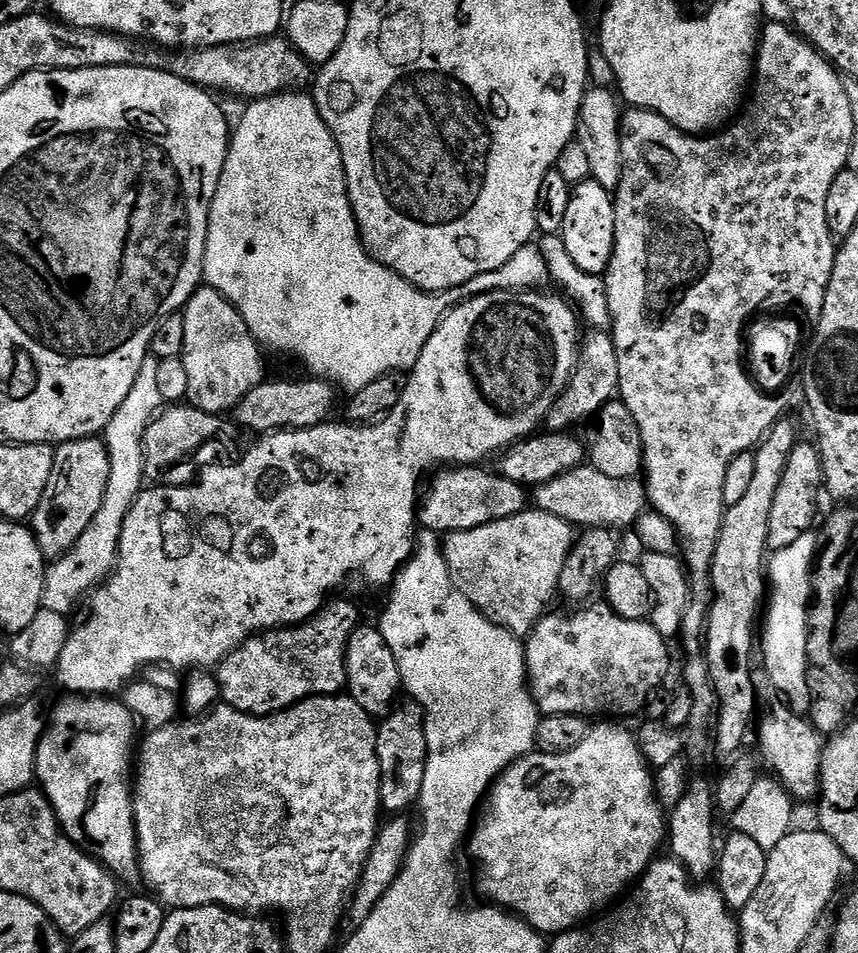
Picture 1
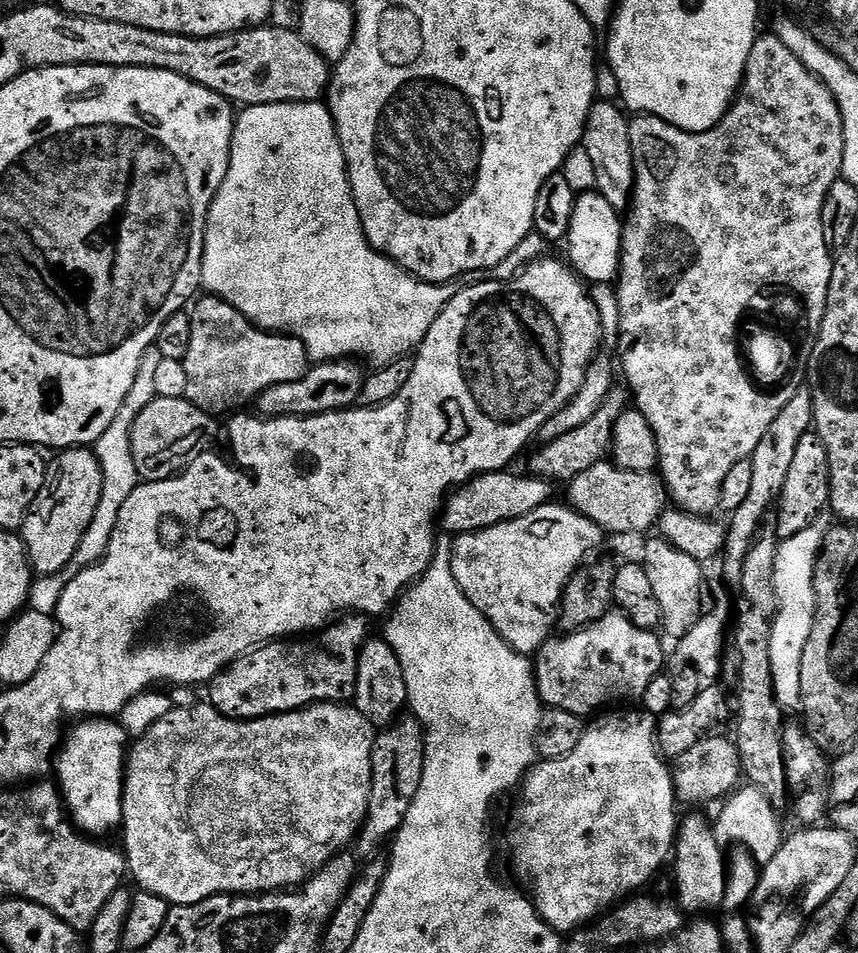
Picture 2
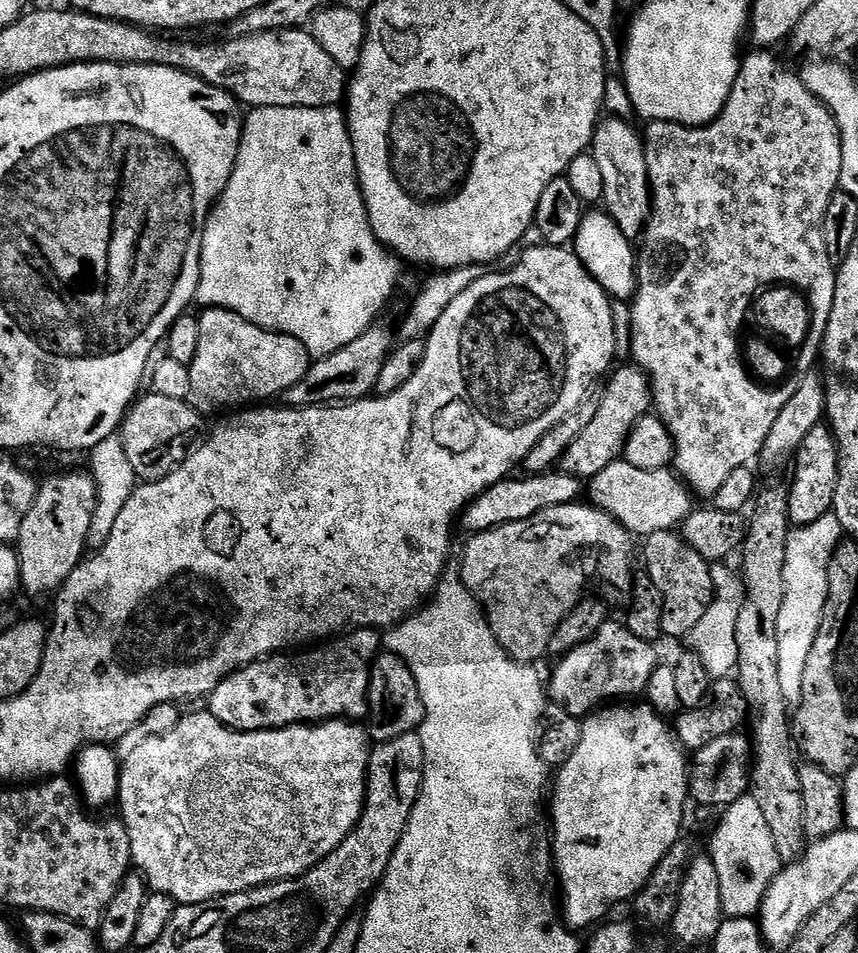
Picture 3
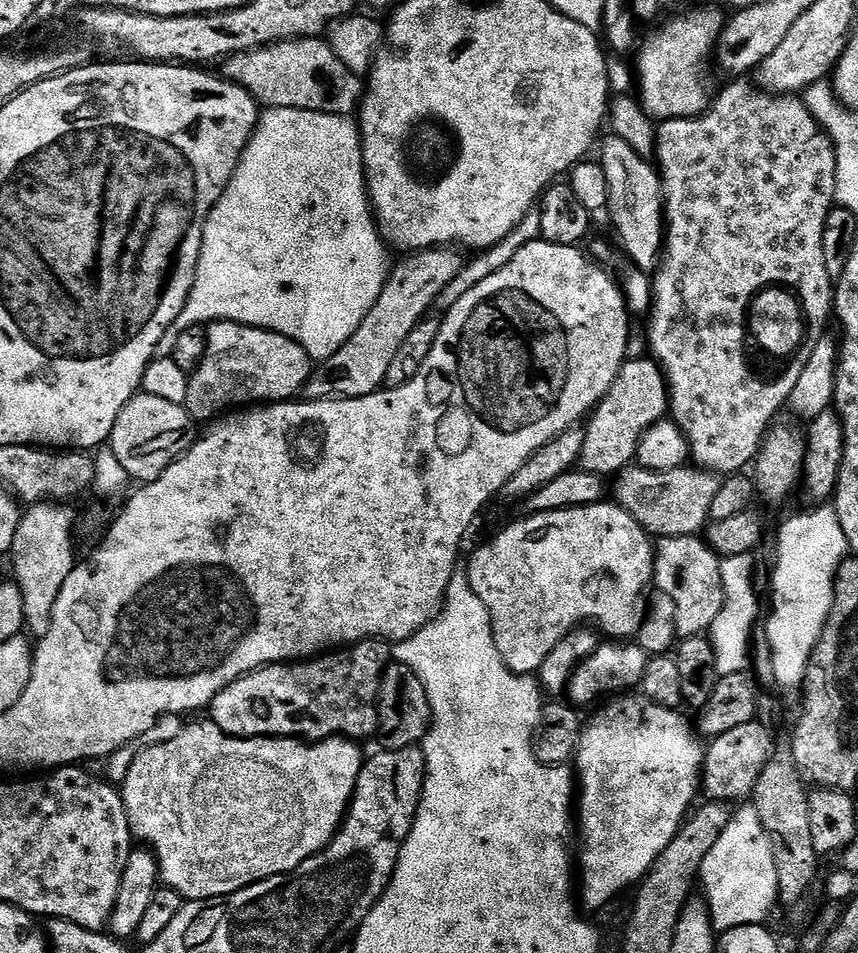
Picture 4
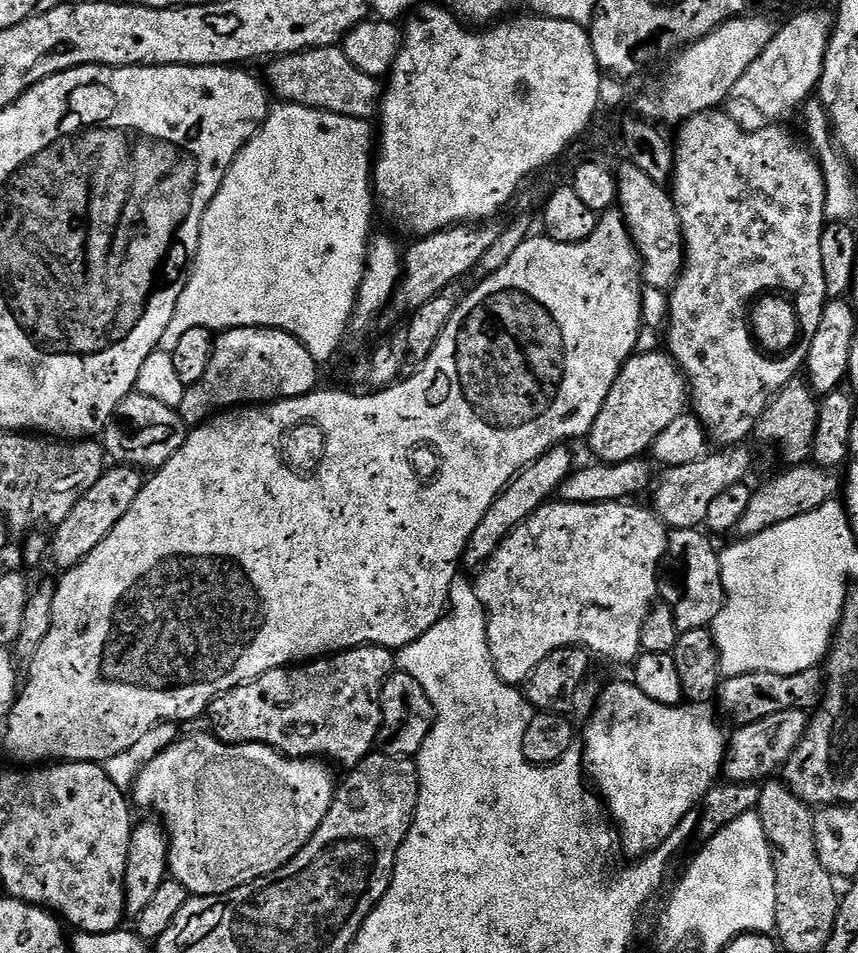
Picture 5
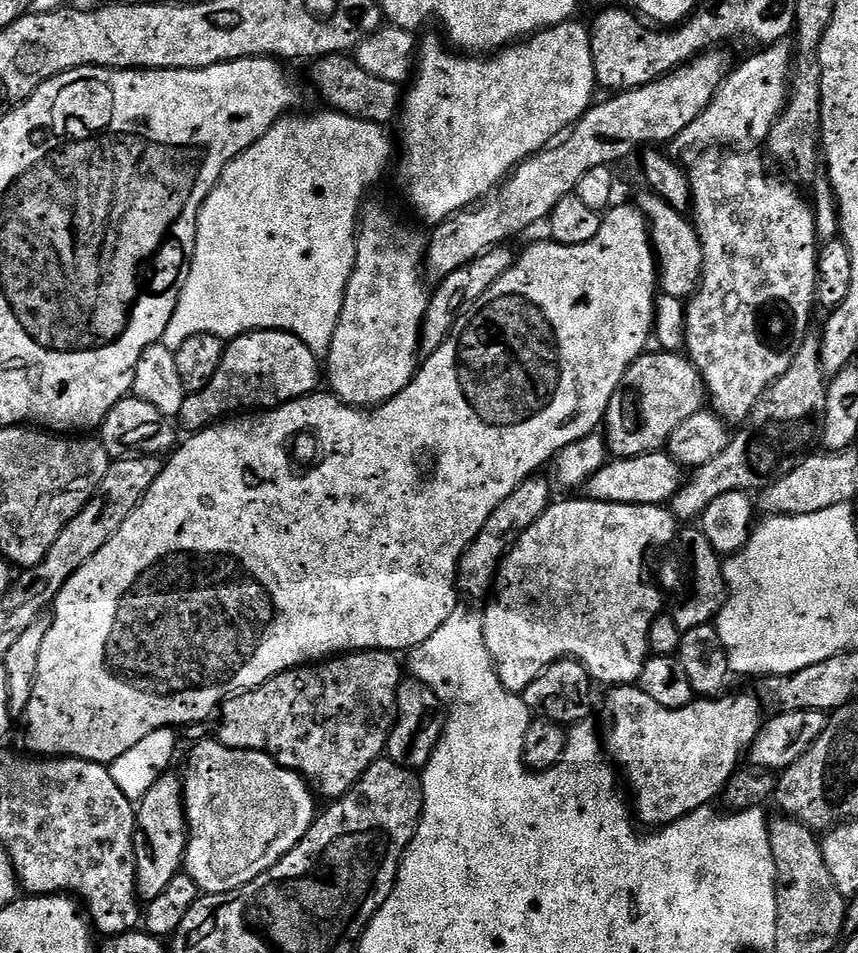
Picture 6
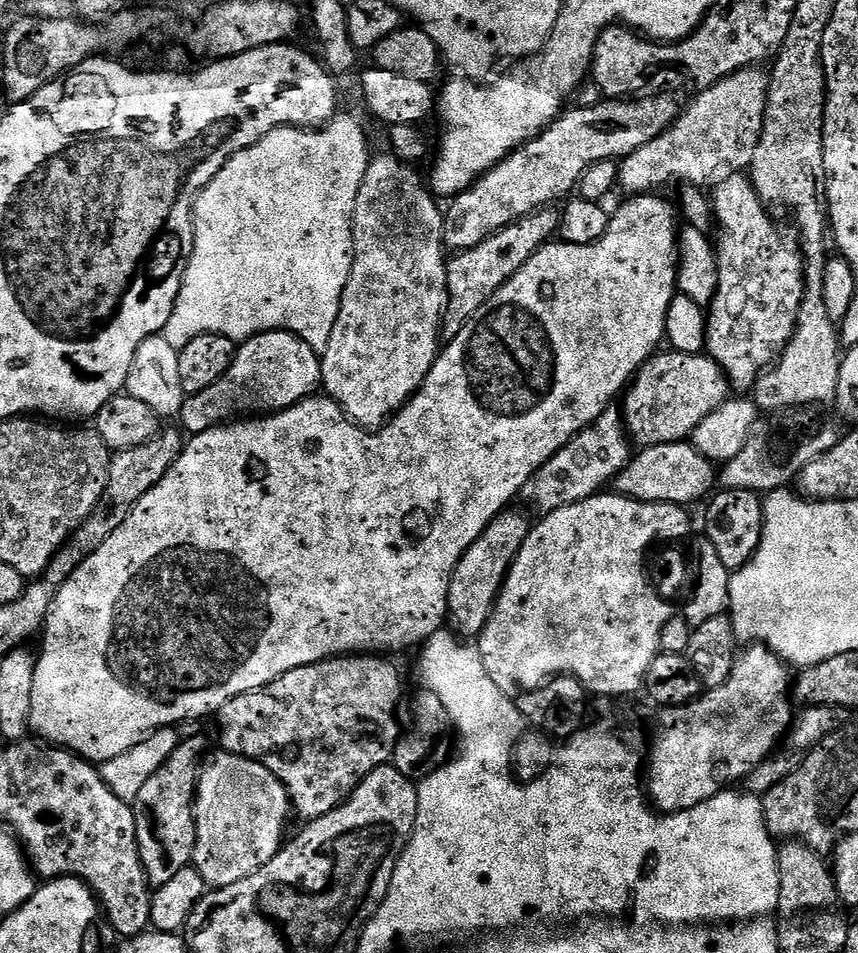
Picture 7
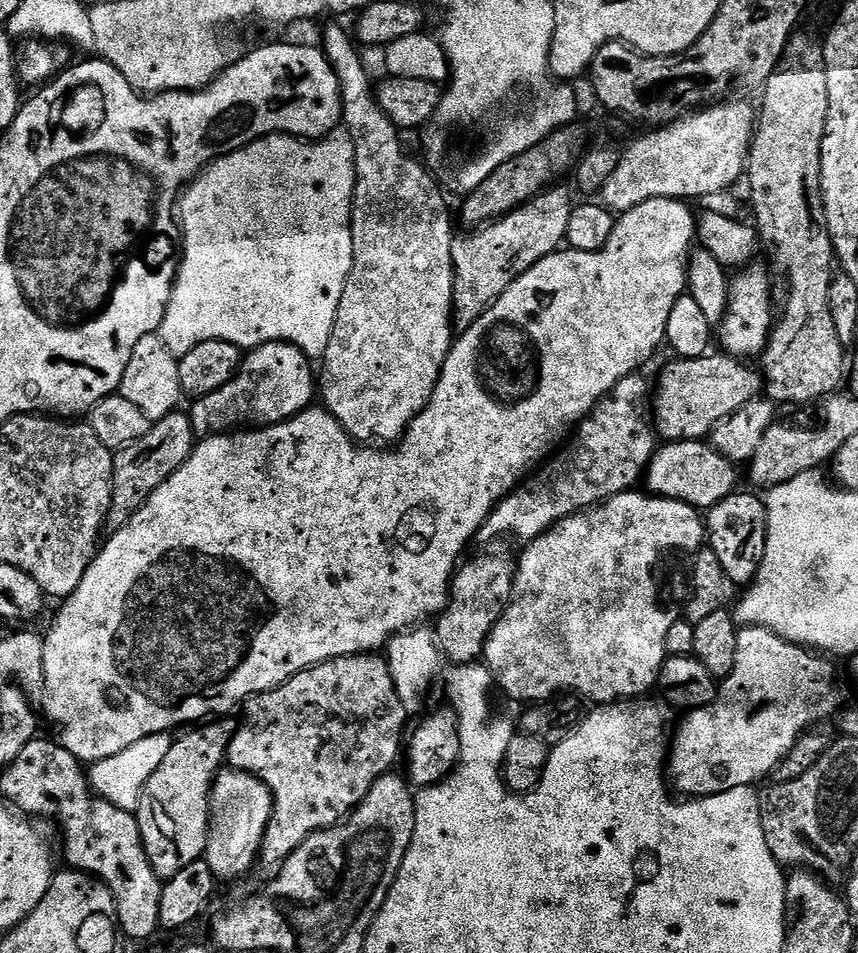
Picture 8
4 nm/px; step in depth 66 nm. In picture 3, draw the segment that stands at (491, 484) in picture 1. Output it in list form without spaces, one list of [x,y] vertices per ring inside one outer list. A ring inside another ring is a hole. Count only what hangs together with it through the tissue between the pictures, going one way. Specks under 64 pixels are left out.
[[[549,470],[547,472],[538,472],[528,474],[523,477],[525,480],[516,480],[517,478],[505,478],[500,480],[494,486],[490,486],[488,491],[482,493],[477,500],[472,501],[467,508],[460,514],[458,521],[459,527],[465,528],[465,533],[475,534],[485,532],[491,528],[497,528],[510,522],[522,522],[526,518],[534,518],[534,514],[542,514],[542,510],[550,510],[554,506],[566,506],[575,504],[582,496],[582,482],[577,476],[571,476],[559,470]]]

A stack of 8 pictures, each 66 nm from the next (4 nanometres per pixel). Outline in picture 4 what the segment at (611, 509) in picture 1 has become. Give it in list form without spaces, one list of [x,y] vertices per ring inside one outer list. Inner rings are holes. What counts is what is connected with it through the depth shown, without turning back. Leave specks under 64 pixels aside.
[[[629,466],[617,472],[614,477],[614,500],[653,537],[694,536],[703,533],[712,520],[710,506],[718,494],[720,481],[721,477],[717,473],[699,466],[661,472]]]

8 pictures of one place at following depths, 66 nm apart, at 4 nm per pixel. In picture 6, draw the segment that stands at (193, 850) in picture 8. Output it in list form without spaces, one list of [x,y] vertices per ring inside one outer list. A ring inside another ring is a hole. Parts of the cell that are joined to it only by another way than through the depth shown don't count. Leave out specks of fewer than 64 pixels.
[[[162,774],[138,801],[134,862],[136,863],[136,895],[147,902],[166,890],[170,878],[181,875],[184,851],[188,845],[188,819],[184,817],[182,780],[179,775]]]

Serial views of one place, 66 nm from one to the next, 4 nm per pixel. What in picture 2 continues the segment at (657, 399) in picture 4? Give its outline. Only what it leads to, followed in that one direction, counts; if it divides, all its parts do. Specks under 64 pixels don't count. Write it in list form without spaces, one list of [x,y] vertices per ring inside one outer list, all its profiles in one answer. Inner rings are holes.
[[[612,391],[606,398],[602,410],[598,410],[598,414],[594,414],[594,418],[590,418],[590,422],[578,426],[578,430],[570,430],[570,434],[564,434],[562,438],[541,443],[539,445],[541,448],[528,460],[527,471],[540,480],[567,482],[578,478],[578,474],[590,470],[590,466],[601,463],[609,455],[614,426],[629,404],[630,396],[627,391]]]

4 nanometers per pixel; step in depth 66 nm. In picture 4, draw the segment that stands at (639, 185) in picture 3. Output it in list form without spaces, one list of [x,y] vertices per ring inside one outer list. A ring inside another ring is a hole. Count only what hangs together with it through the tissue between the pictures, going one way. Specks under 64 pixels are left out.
[[[609,135],[607,139],[604,145],[599,145],[598,155],[598,163],[602,170],[606,170],[606,183],[610,189],[606,216],[612,219],[624,243],[625,254],[633,260],[631,263],[647,274],[655,273],[662,259],[666,235],[664,187],[660,184],[660,173],[637,154],[630,142],[614,135]]]

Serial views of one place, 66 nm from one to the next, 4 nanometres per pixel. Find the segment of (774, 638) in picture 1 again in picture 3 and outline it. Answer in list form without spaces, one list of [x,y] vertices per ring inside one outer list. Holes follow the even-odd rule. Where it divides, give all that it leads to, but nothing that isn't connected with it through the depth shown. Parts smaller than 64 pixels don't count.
[[[835,511],[828,512],[818,522],[810,522],[810,526],[796,528],[788,537],[786,546],[786,570],[784,571],[784,601],[782,614],[778,614],[778,678],[784,680],[784,693],[788,695],[789,705],[799,705],[802,698],[802,670],[806,670],[806,654],[810,654],[810,646],[814,646],[814,638],[818,634],[820,619],[828,601],[828,567],[832,551],[841,543],[842,529]]]

